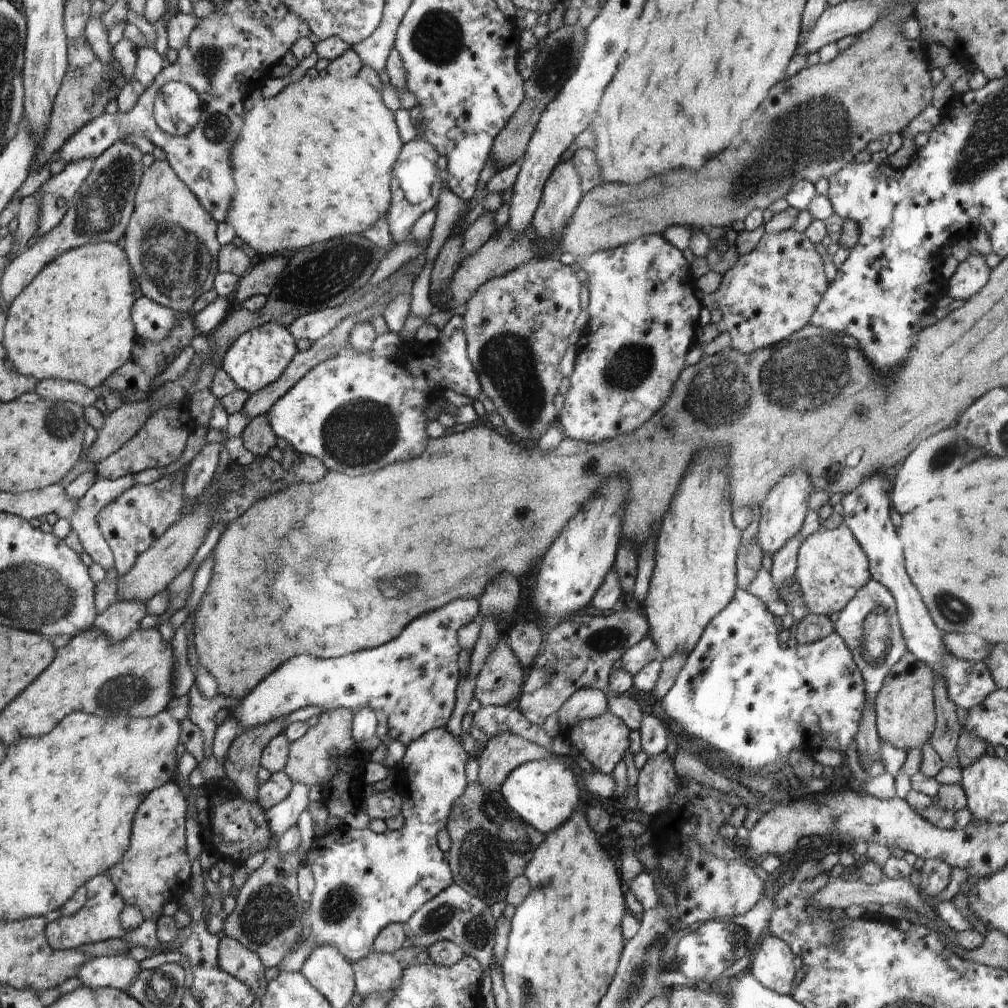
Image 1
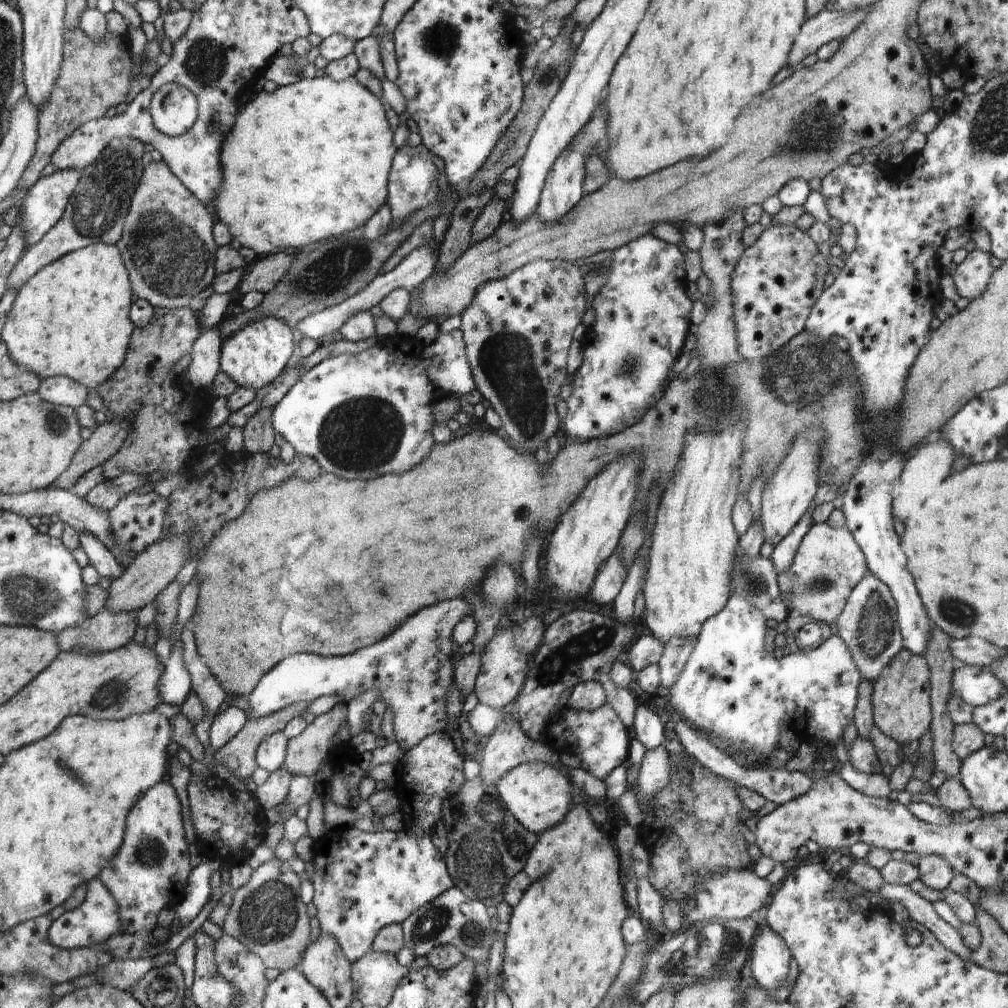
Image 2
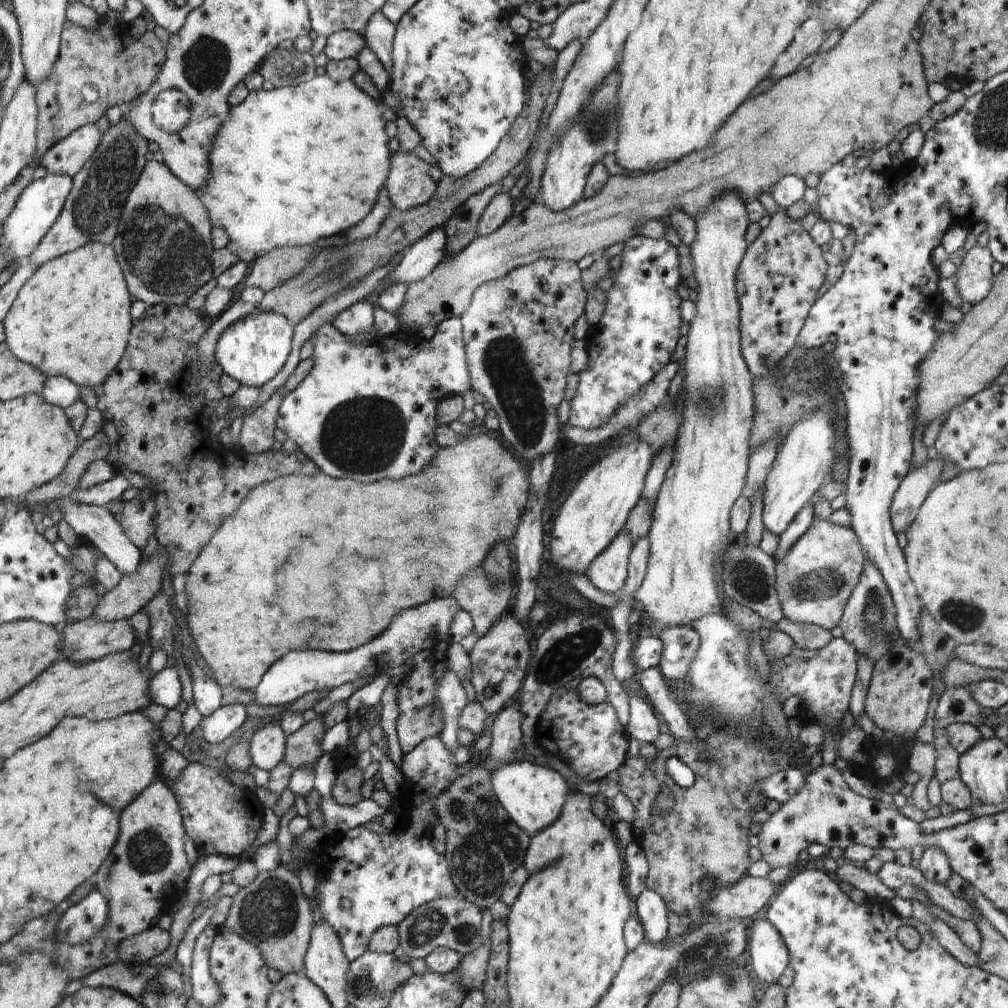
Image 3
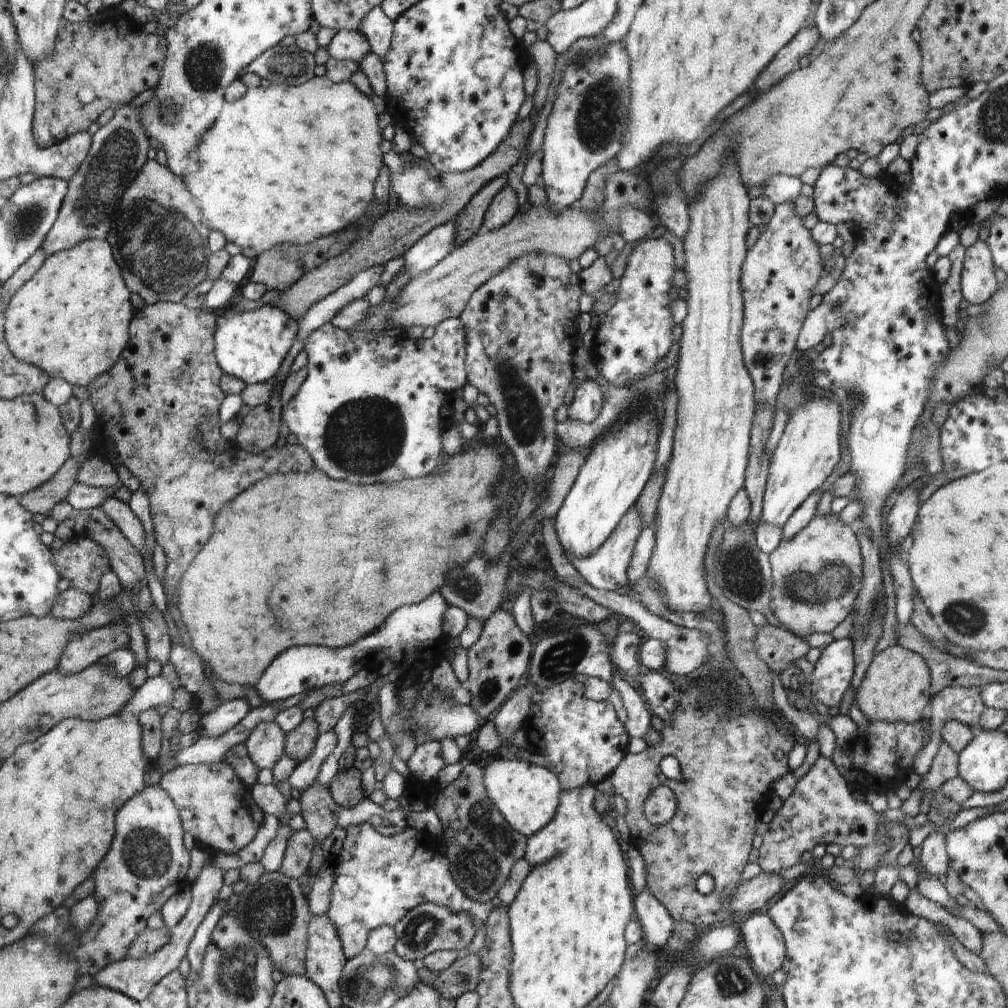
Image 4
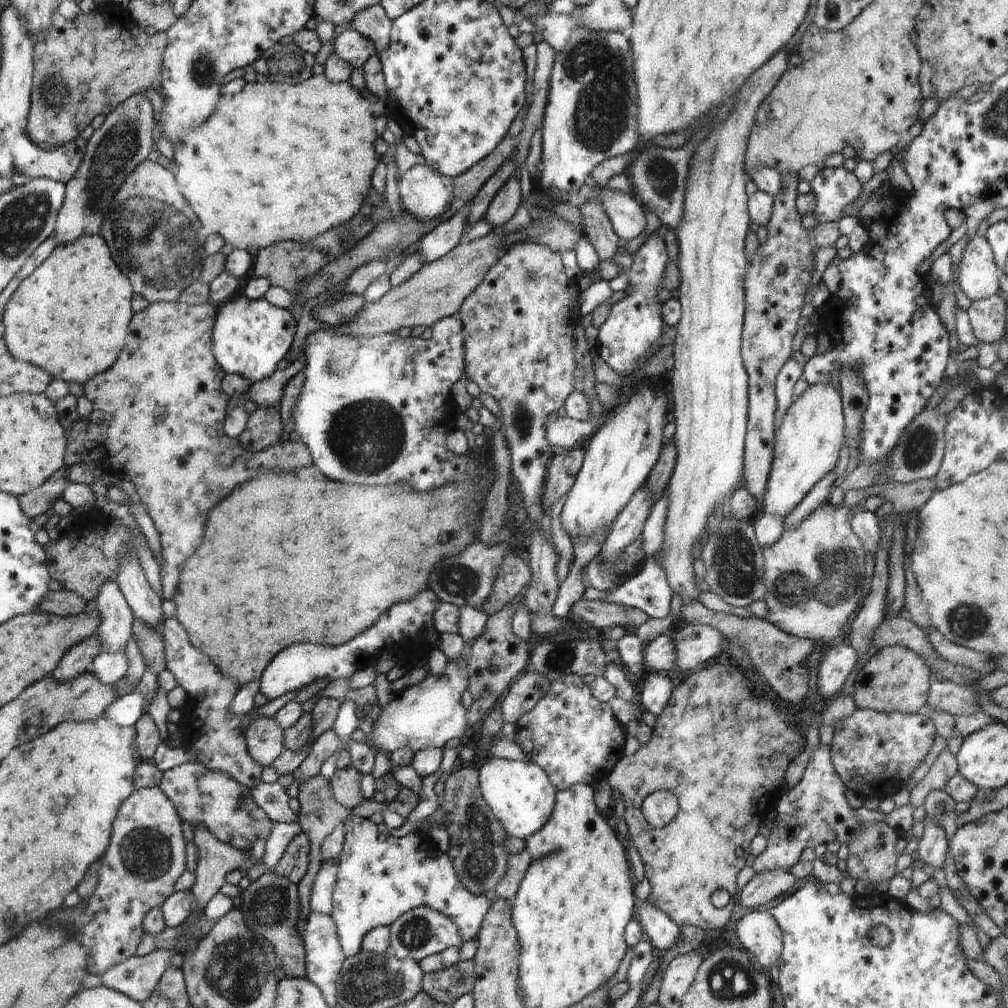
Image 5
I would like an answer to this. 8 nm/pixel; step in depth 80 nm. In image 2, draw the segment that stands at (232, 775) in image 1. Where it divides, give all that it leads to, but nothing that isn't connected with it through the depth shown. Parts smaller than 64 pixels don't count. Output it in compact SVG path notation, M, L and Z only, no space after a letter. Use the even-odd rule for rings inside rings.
M297 702L265 717L248 719L222 748L213 753L215 760L228 766L238 778L248 778L257 767L255 752L261 740L281 731L294 717L303 716L309 704Z

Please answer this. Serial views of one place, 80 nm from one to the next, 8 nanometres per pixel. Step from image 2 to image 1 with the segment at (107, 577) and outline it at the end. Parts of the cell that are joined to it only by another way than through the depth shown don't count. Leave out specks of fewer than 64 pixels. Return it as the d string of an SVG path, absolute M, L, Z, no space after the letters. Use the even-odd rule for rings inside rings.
M134 474L124 475L116 480L108 480L98 478L91 485L90 488L82 495L82 498L77 500L77 507L74 514L68 519L70 521L72 530L76 532L80 544L82 544L83 552L86 552L93 562L104 568L110 575L120 576L114 573L115 560L113 559L112 551L108 546L106 540L100 532L97 523L97 514L105 509L111 502L114 502L123 492L126 492L130 487L134 486Z

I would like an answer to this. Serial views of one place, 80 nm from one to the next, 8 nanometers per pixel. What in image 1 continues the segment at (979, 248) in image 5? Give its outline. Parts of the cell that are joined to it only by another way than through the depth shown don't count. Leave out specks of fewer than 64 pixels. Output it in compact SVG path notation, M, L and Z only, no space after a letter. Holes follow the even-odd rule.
M968 254L949 278L949 296L953 299L968 300L988 282L990 273L991 269L985 257Z

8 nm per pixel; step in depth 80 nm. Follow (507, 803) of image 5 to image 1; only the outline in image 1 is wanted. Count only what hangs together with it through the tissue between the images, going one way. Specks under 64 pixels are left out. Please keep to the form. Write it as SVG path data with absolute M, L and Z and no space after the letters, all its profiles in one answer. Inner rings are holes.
M556 756L521 764L511 772L498 790L503 794L512 812L515 812L524 822L542 834L553 833L574 815L574 808L580 798L578 782L568 765L569 762L562 761Z

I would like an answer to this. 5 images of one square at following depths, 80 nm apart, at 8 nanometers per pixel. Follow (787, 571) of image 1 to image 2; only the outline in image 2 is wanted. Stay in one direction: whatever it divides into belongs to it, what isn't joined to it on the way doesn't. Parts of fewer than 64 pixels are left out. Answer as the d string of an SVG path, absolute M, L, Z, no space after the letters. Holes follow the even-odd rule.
M806 512L800 517L798 524L791 528L790 532L785 537L782 537L778 544L774 545L770 559L777 572L777 576L787 568L790 568L799 544L811 526L811 516Z

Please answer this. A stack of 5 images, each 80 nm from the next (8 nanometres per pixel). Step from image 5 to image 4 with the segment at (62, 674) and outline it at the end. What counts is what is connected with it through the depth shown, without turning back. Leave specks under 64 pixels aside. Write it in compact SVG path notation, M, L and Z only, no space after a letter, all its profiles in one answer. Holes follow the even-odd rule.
M119 624L77 633L61 658L58 671L62 674L82 672L116 649L128 649L129 635Z

